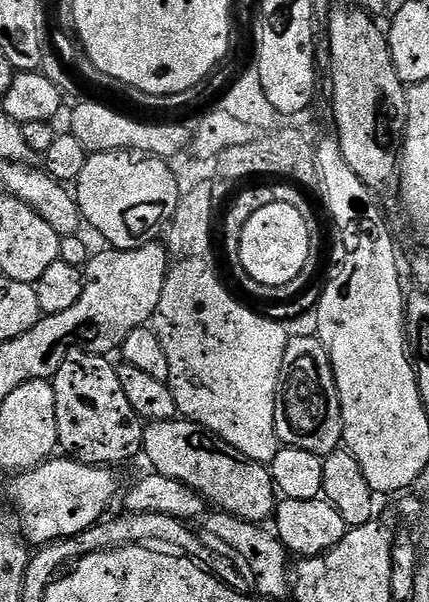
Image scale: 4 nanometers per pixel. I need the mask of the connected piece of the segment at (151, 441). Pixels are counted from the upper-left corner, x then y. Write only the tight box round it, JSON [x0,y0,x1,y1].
[142,419,277,523]

